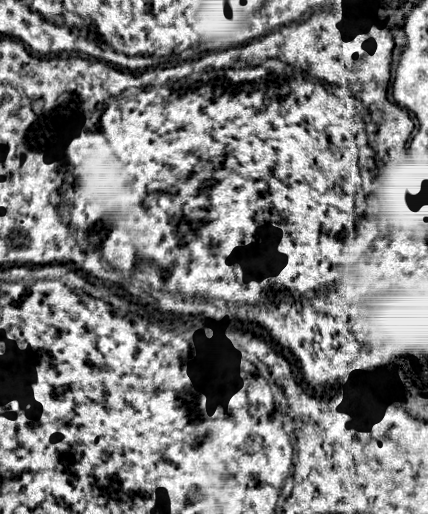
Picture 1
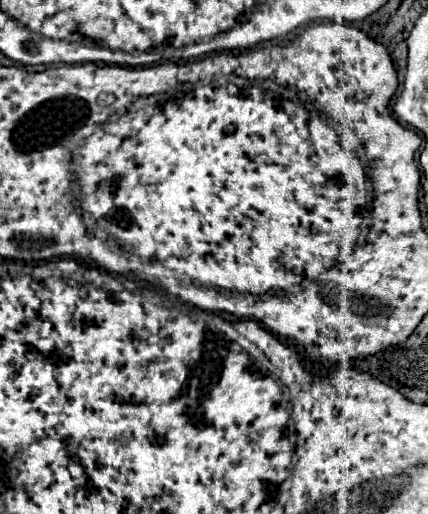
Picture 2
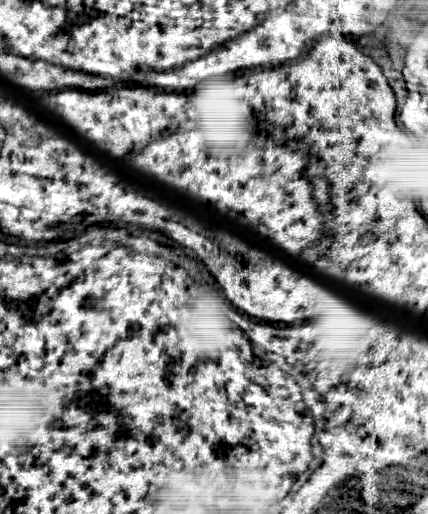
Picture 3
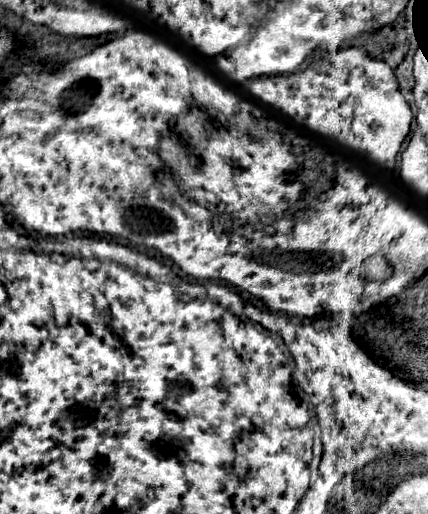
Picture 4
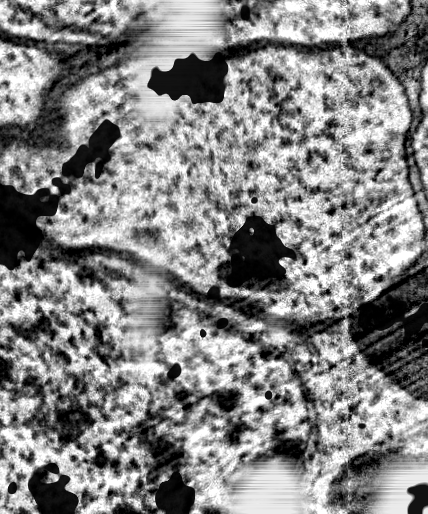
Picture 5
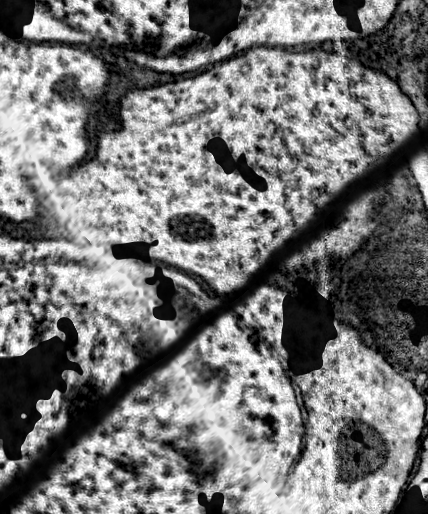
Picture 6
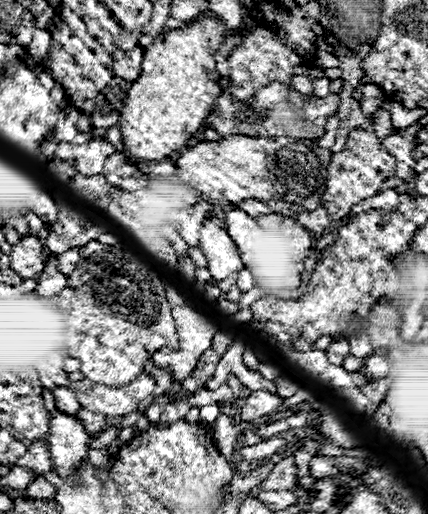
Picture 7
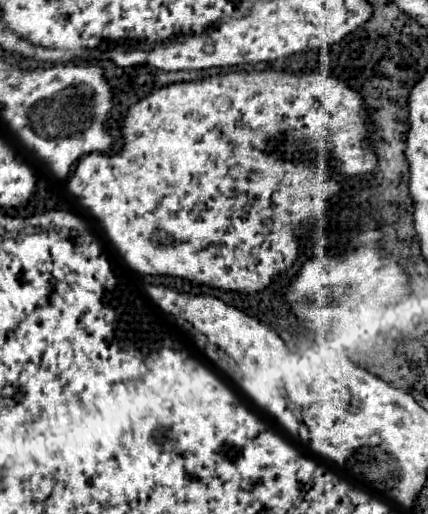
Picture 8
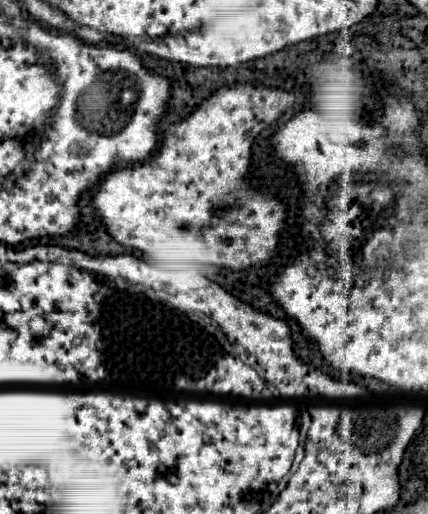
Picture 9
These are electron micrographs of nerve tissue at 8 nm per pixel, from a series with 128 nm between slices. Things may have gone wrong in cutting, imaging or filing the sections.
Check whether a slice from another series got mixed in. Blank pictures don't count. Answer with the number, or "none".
7

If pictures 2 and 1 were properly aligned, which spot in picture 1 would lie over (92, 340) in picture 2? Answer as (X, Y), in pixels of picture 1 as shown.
(86, 343)

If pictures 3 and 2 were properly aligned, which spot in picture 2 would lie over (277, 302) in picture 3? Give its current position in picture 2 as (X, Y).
(282, 311)

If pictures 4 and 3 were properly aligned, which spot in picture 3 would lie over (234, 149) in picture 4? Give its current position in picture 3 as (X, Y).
(207, 188)

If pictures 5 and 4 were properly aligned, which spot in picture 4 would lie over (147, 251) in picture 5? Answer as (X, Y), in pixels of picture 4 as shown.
(157, 239)

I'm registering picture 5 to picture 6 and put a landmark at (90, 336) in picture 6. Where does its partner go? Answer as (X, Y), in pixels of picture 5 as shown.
(67, 323)

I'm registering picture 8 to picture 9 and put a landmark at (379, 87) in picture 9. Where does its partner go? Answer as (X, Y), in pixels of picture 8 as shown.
(358, 95)

